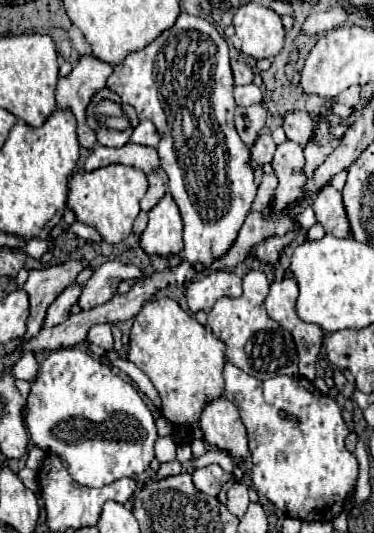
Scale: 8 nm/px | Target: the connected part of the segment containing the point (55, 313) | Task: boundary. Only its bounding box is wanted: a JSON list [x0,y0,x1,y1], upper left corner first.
[45,285,81,327]

